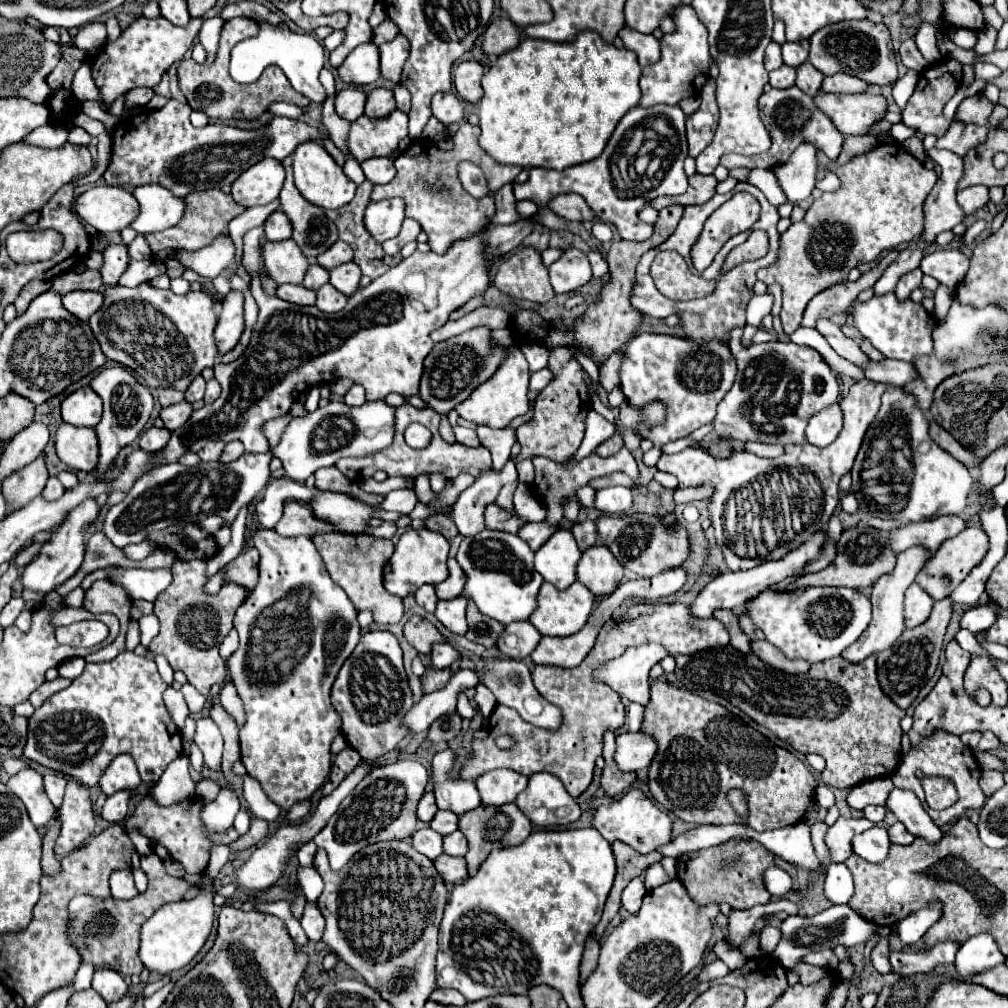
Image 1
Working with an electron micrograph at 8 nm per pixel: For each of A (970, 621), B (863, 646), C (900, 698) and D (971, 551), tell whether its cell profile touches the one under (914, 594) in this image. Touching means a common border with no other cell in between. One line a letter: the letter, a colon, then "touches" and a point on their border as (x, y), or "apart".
A: apart
B: touches (902, 604)
C: touches (925, 619)
D: touches (924, 590)

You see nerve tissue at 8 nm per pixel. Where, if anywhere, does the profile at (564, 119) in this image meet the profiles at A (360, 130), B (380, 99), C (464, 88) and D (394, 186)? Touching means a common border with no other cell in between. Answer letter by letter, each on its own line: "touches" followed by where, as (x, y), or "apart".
A: apart
B: apart
C: touches (481, 87)
D: touches (492, 156)

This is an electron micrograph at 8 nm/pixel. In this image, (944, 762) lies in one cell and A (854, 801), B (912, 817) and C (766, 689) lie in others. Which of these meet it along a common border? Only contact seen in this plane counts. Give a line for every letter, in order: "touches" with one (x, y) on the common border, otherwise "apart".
A: touches (891, 780)
B: touches (920, 803)
C: touches (896, 766)

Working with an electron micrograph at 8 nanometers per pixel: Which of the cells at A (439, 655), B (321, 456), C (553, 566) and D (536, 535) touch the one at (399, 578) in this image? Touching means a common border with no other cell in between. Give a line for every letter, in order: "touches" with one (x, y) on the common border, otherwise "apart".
A: apart
B: apart
C: apart
D: apart

